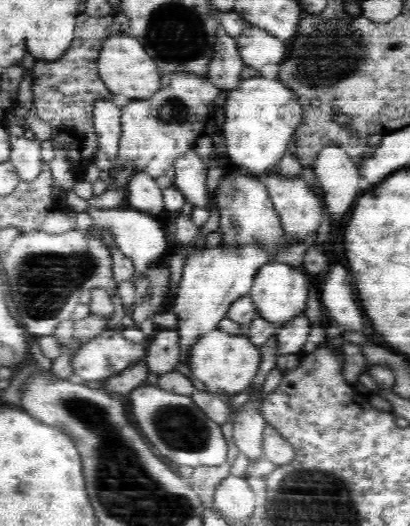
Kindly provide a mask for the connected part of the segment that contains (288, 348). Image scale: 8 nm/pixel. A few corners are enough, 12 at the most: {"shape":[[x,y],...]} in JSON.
{"shape":[[306,316],[282,323],[275,334],[283,356],[302,353],[314,329]]}

